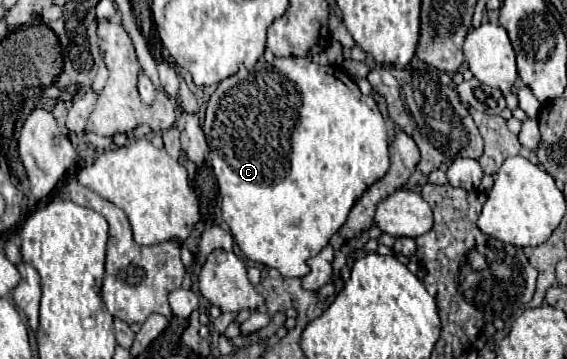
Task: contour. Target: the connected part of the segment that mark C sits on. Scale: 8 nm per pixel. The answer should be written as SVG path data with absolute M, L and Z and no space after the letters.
M277 58L271 66L263 62L259 68L265 72L265 76L257 76L257 64L249 72L241 68L235 76L223 80L219 88L213 92L207 104L207 116L203 122L203 132L207 136L209 152L211 152L211 166L217 176L219 192L221 192L221 210L223 220L229 224L233 240L243 250L243 254L259 264L265 264L269 268L277 268L283 276L289 278L303 278L309 272L307 260L317 256L331 240L331 236L345 224L349 210L357 202L357 198L379 178L385 176L389 170L389 152L387 152L387 130L383 116L371 96L365 96L359 92L357 84L349 78L349 74L339 66L319 66L311 62L309 58Z

